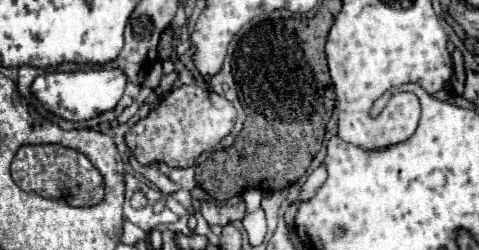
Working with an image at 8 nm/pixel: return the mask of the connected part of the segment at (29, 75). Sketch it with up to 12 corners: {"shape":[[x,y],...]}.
{"shape":[[20,67],[18,91],[28,101],[36,101],[30,85],[42,69]]}

